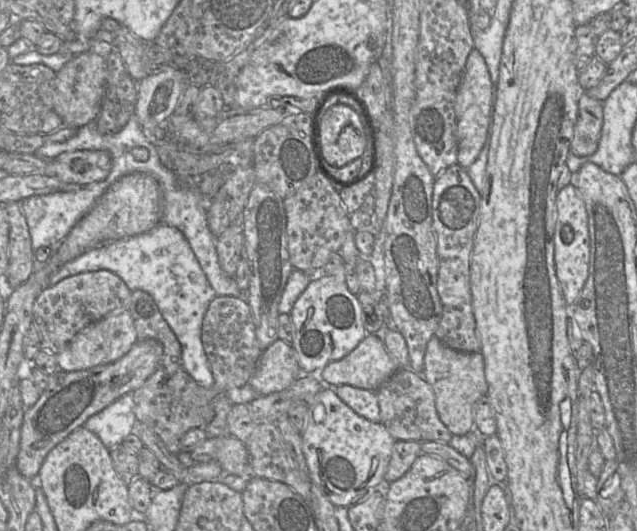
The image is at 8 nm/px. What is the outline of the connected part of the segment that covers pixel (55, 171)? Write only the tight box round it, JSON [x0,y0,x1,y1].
[47,150,112,186]

